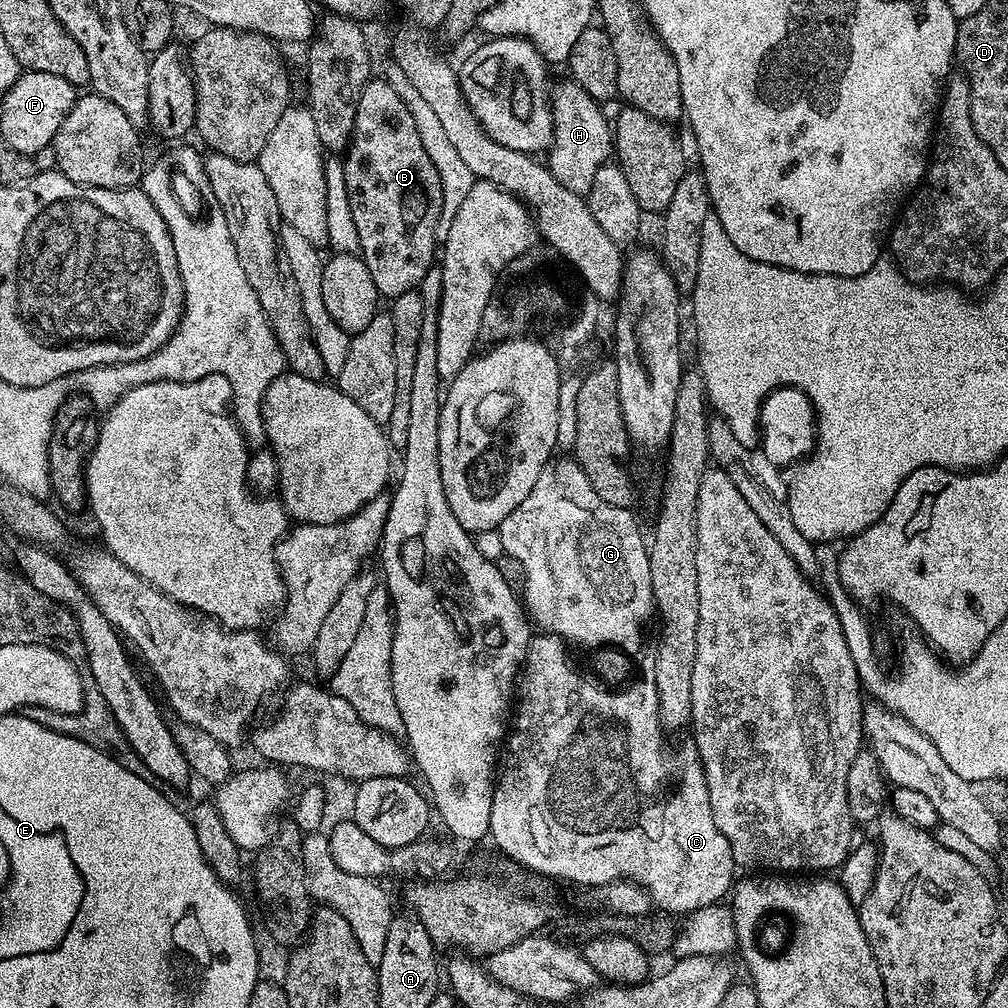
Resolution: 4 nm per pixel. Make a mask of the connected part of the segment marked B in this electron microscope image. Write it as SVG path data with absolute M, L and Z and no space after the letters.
M369 79L356 99L352 139L342 159L350 214L354 217L354 227L358 229L359 255L366 270L370 270L370 278L374 278L377 293L381 297L395 298L419 289L422 278L434 267L438 256L442 182L438 178L438 170L434 170L434 162L430 162L426 155L422 138L418 138L418 126L414 126L414 118L406 102L398 98L394 86L390 86L387 80Z

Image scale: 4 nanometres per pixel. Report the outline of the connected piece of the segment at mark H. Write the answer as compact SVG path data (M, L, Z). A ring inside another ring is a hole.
M565 78L561 84L553 83L550 88L552 102L552 146L547 149L548 169L574 194L584 196L594 182L594 174L601 164L609 163L614 152L614 128L604 117L604 108L594 97L575 83Z

